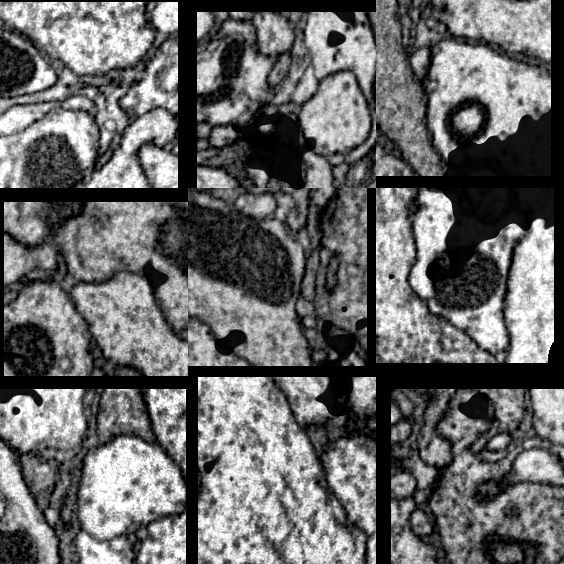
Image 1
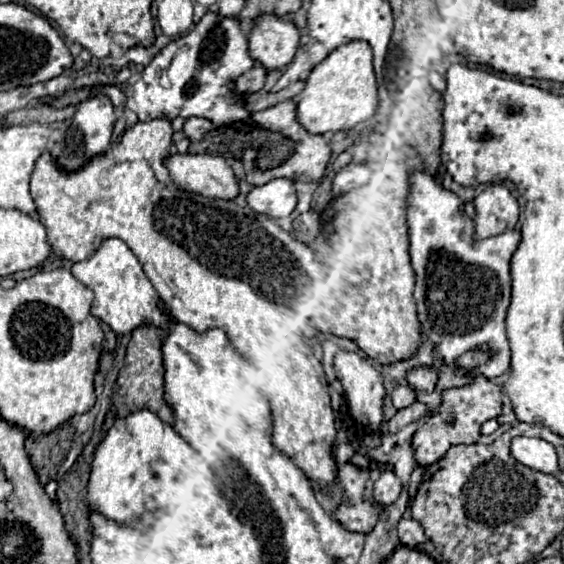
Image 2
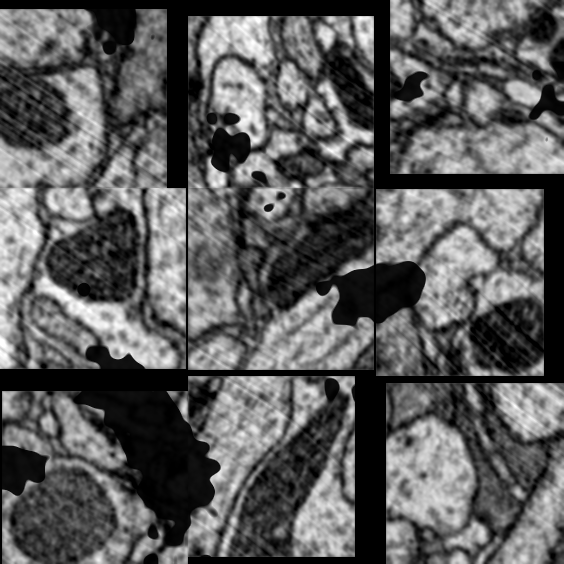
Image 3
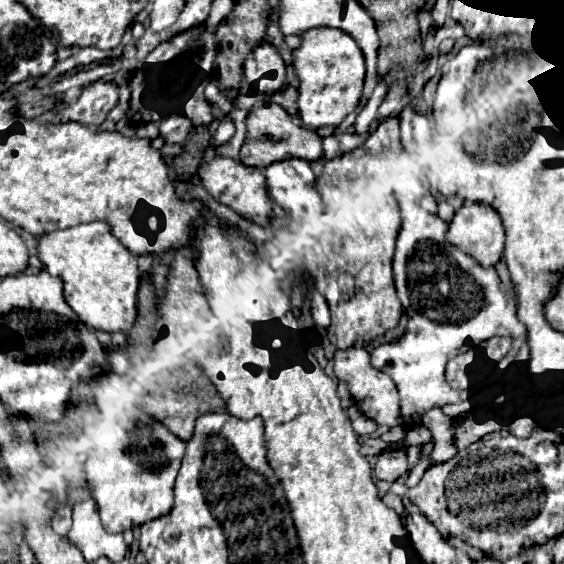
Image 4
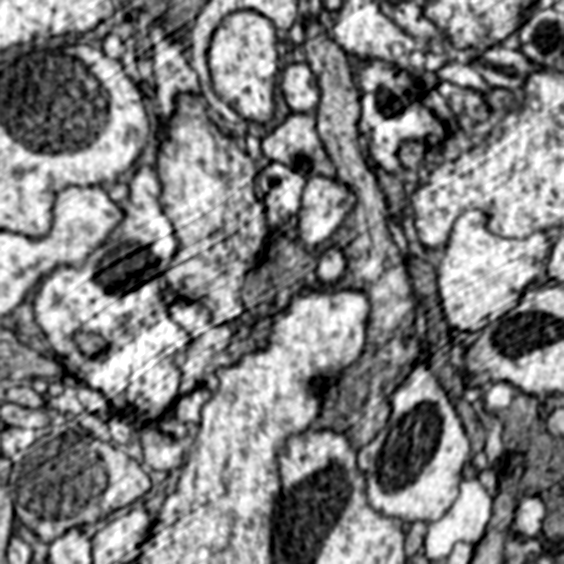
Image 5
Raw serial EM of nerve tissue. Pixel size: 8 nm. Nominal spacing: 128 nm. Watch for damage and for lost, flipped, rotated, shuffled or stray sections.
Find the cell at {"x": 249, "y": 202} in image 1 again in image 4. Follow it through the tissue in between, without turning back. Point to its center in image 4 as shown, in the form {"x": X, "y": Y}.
{"x": 291, "y": 185}

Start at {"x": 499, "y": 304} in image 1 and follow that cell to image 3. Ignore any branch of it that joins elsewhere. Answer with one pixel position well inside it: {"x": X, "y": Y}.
{"x": 87, "y": 267}

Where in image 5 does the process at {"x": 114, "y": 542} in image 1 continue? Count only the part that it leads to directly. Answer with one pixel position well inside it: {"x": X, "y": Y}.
{"x": 460, "y": 557}

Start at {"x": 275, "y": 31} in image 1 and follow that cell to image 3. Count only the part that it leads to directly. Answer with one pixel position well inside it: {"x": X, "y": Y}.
{"x": 293, "y": 85}

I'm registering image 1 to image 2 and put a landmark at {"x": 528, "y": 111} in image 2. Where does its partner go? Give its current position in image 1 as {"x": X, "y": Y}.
{"x": 513, "y": 90}

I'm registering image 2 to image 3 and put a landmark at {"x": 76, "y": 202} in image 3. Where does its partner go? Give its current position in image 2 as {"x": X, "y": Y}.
{"x": 480, "y": 219}

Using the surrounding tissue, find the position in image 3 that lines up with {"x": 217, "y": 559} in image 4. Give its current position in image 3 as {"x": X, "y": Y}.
{"x": 298, "y": 541}

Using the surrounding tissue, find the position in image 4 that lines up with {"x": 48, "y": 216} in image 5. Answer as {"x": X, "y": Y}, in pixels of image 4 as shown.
{"x": 506, "y": 237}

